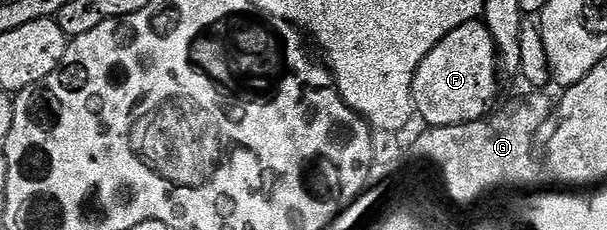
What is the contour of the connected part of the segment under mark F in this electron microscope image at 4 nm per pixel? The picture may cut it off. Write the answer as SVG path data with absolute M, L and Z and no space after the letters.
M481 20L464 23L464 27L456 27L456 31L444 35L444 39L424 55L412 83L410 97L414 100L414 112L430 127L479 121L495 104L498 77L498 49L488 27Z

